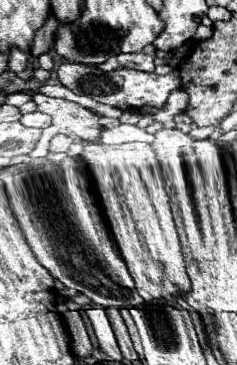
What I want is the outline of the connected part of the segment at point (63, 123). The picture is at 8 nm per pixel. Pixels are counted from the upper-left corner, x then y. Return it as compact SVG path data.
M37 93L33 97L33 101L37 103L37 111L51 115L53 119L53 127L59 133L71 135L71 137L81 137L87 141L97 139L101 125L99 125L99 115L85 109L83 105L65 101L65 99L53 99L47 95Z

